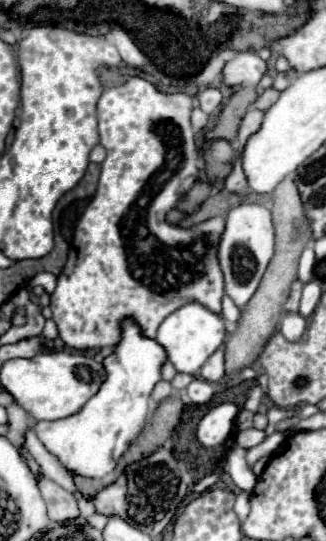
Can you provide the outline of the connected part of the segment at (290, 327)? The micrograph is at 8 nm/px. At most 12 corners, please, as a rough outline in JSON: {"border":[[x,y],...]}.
{"border":[[285,311],[281,333],[289,341],[299,341],[305,333],[307,319],[299,313]]}

